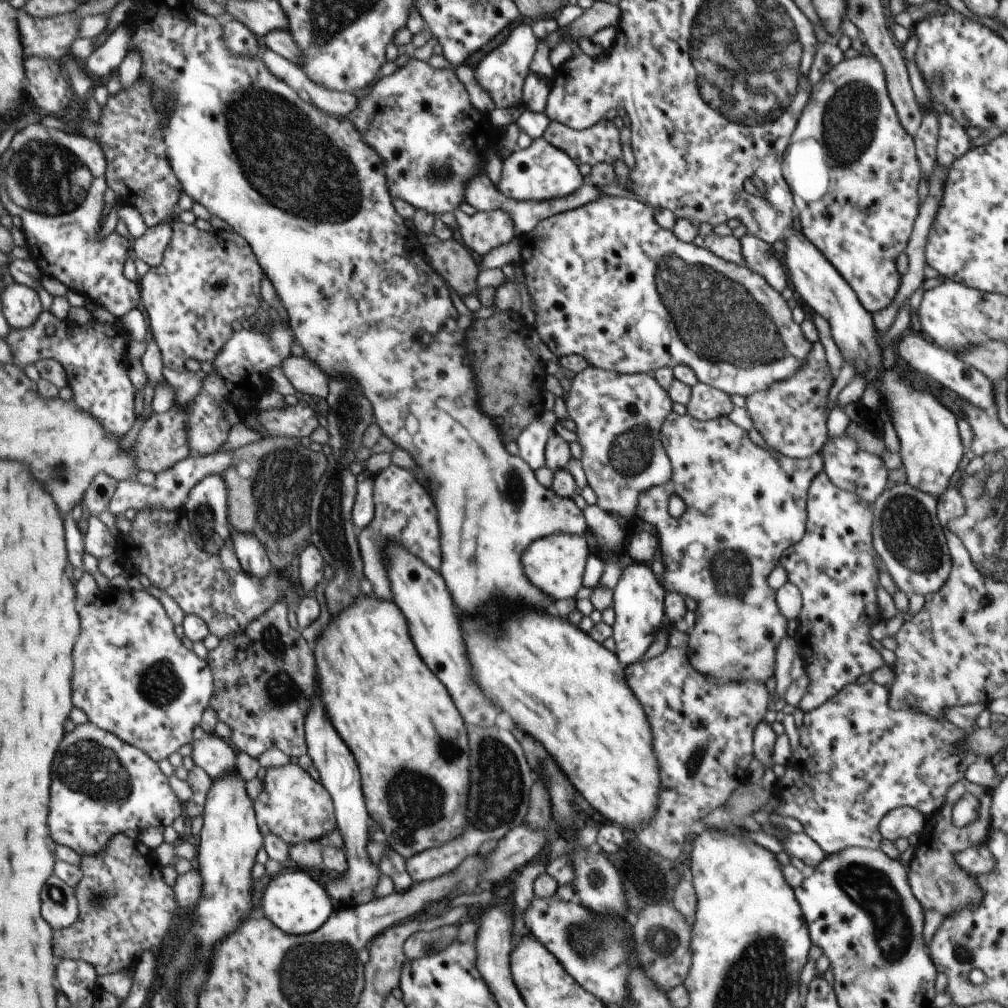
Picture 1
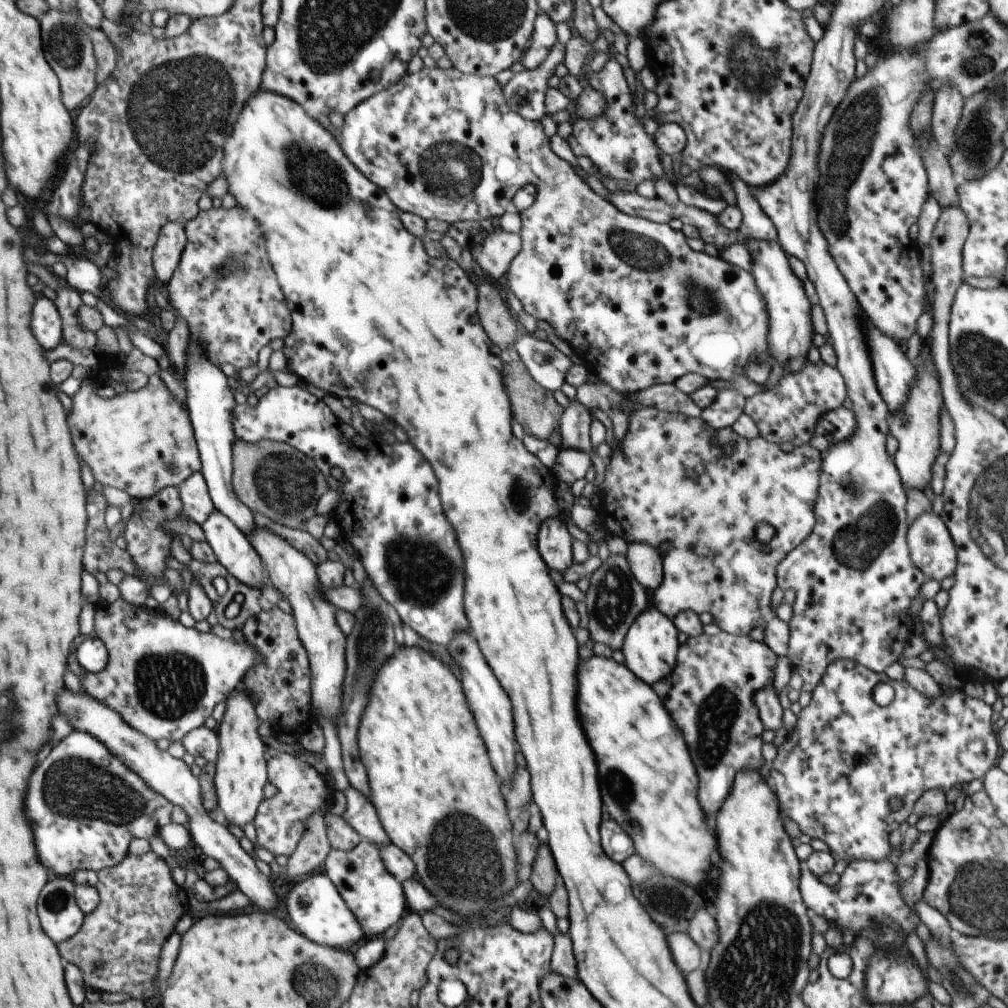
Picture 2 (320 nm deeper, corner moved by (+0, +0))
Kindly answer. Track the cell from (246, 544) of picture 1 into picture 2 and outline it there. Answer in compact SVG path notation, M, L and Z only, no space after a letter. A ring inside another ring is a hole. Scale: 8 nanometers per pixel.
M190 339L185 352L185 374L182 385L186 390L185 405L189 410L199 448L201 473L207 482L210 498L216 511L227 516L248 538L253 531L254 512L248 508L235 493L233 477L233 444L236 435L233 429L233 408L236 406L234 393L228 386L228 377L217 364L207 356L204 345Z

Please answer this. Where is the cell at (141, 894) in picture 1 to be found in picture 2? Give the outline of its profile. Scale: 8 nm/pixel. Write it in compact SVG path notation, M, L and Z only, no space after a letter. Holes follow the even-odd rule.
M154 851L141 856L130 853L116 866L97 872L99 881L95 886L99 892L98 906L85 916L82 928L72 937L70 942L62 942L62 958L76 964L88 988L104 992L124 992L134 999L143 1000L152 996L160 996L162 983L158 984L158 960L161 948L166 939L175 932L176 923L189 912L187 892L172 879L171 869L165 859Z

